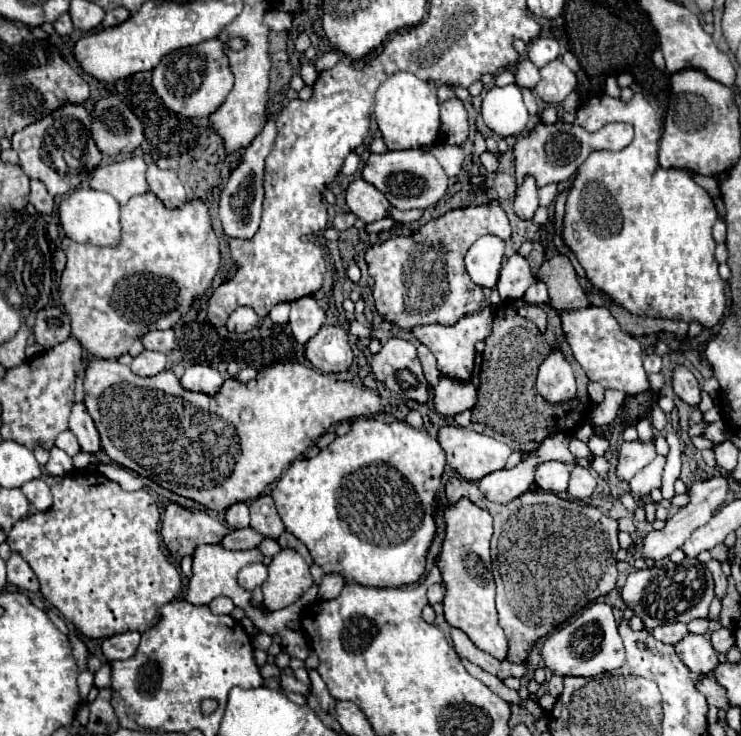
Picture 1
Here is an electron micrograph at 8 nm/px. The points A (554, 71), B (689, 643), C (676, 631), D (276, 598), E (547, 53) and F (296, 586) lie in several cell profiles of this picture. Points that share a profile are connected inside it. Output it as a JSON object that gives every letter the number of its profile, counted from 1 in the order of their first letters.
{"A":1,"B":2,"C":3,"D":4,"E":5,"F":4}

